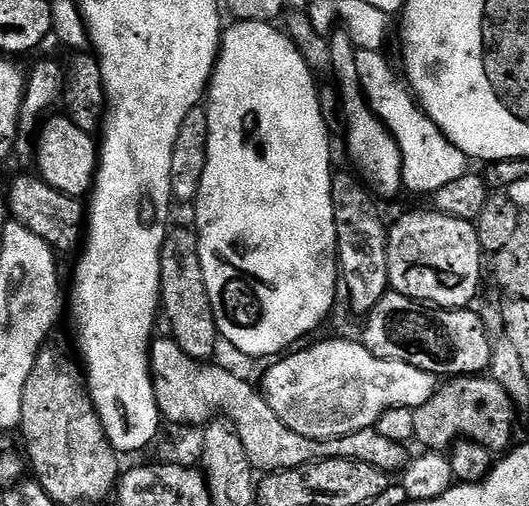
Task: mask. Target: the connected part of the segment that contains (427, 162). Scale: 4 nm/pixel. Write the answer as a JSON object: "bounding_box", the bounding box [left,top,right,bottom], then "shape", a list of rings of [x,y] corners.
{"bounding_box":[357,50,469,195],"shape":[[[357,50],[360,85],[370,108],[385,123],[398,144],[402,157],[404,188],[413,193],[432,195],[444,185],[449,185],[465,175],[469,169],[469,159],[422,110],[400,72],[393,69],[386,57],[384,52]]]}

